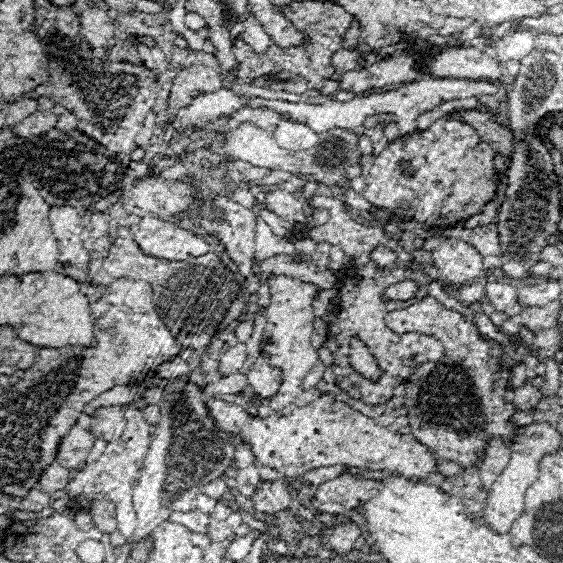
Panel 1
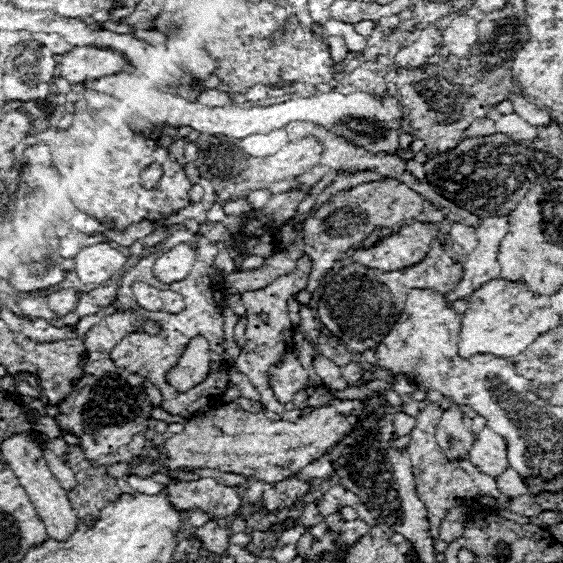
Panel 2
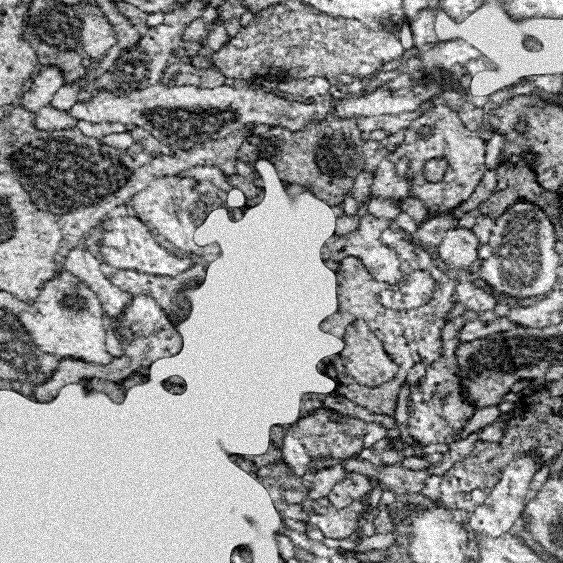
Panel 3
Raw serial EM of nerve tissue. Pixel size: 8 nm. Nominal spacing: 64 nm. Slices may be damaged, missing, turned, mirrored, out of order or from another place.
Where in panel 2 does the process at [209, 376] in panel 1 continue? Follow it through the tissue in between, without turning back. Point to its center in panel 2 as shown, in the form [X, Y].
[351, 372]

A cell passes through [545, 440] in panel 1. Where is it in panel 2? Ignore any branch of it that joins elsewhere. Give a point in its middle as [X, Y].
[48, 500]

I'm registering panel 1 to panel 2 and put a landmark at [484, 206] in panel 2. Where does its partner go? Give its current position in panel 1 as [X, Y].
[72, 200]

